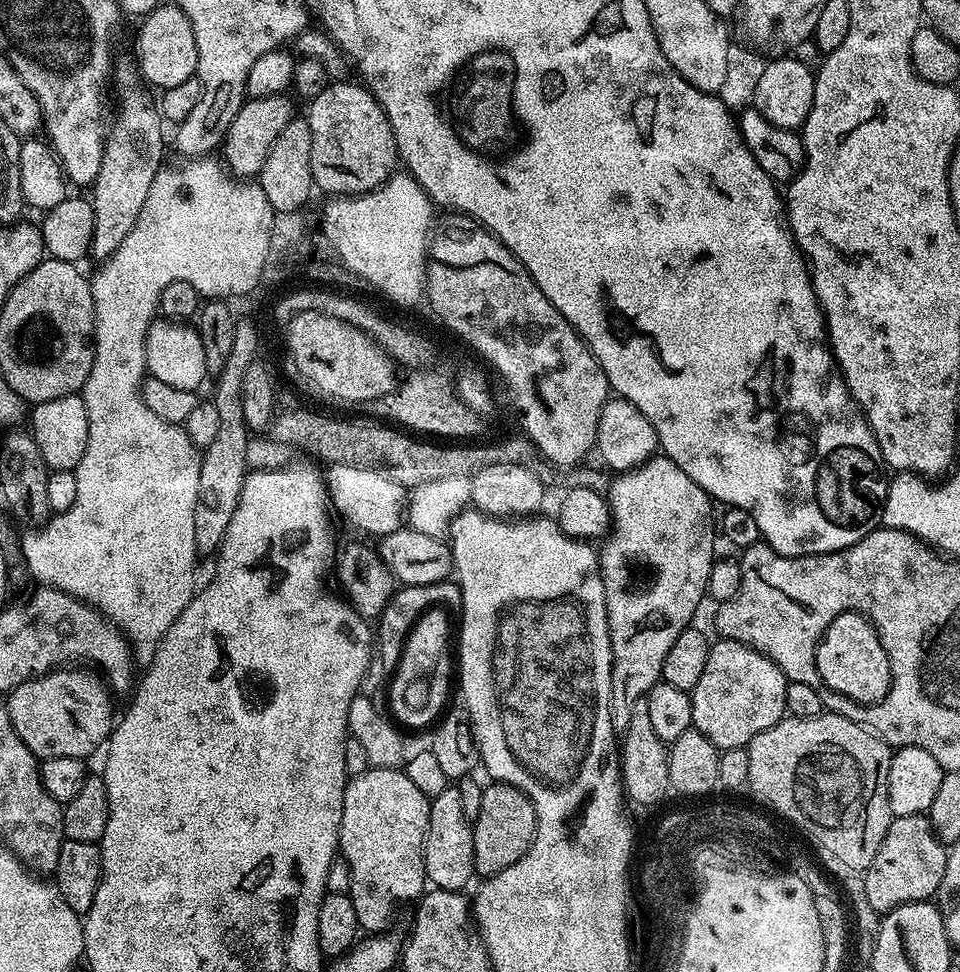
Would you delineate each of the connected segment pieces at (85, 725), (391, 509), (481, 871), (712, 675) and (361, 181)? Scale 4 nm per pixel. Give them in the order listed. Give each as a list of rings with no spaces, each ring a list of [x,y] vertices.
[[[57,670],[46,676],[22,682],[7,693],[10,722],[40,760],[78,758],[84,760],[91,752],[101,751],[114,727],[112,702],[105,683],[90,676],[86,670]]]
[[[341,464],[327,465],[326,491],[331,504],[340,516],[345,516],[356,528],[361,528],[364,532],[369,532],[373,538],[379,538],[390,534],[394,530],[402,527],[406,520],[406,489],[398,482],[386,478],[380,472],[374,470],[362,470],[358,466],[342,466]]]
[[[492,782],[489,785],[482,794],[482,811],[472,824],[475,875],[480,878],[497,876],[506,866],[514,866],[514,862],[528,853],[536,836],[536,811],[531,798],[513,784]]]
[[[717,639],[708,649],[706,666],[702,670],[702,678],[698,678],[698,686],[690,693],[692,698],[692,727],[706,734],[710,742],[718,749],[742,748],[762,730],[770,730],[770,726],[783,720],[786,715],[786,690],[789,681],[782,670],[771,658],[747,648],[733,640]]]
[[[347,80],[329,84],[307,107],[313,185],[330,196],[360,195],[377,188],[393,173],[398,160],[396,139],[385,112],[364,85],[352,83]]]

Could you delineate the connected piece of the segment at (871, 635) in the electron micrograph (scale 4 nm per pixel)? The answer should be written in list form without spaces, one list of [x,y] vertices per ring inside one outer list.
[[[843,612],[831,620],[830,626],[816,645],[815,664],[825,687],[861,706],[876,704],[888,696],[892,684],[889,656],[876,628],[867,617],[858,612]]]

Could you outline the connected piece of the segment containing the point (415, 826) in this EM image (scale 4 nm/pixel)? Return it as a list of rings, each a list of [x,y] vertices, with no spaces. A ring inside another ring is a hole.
[[[399,767],[374,768],[351,777],[344,786],[339,851],[350,866],[351,898],[361,929],[368,934],[384,934],[403,904],[419,901],[426,891],[424,839],[430,822],[430,797],[422,794]]]

